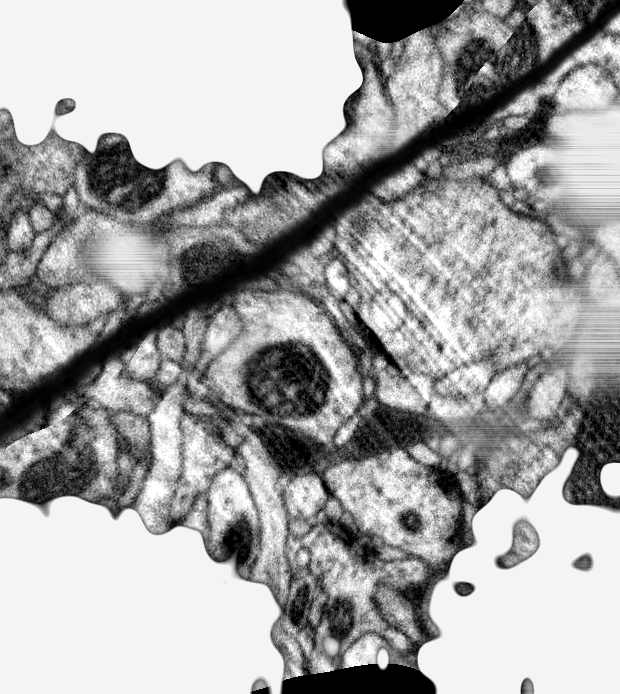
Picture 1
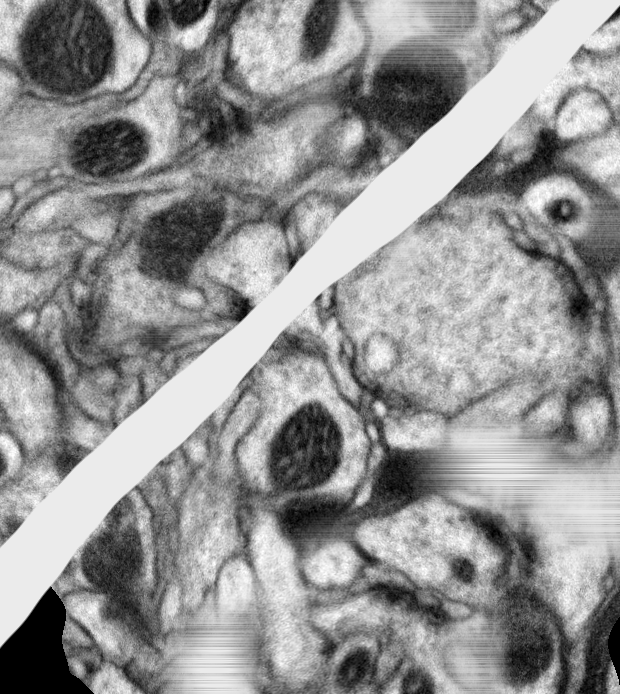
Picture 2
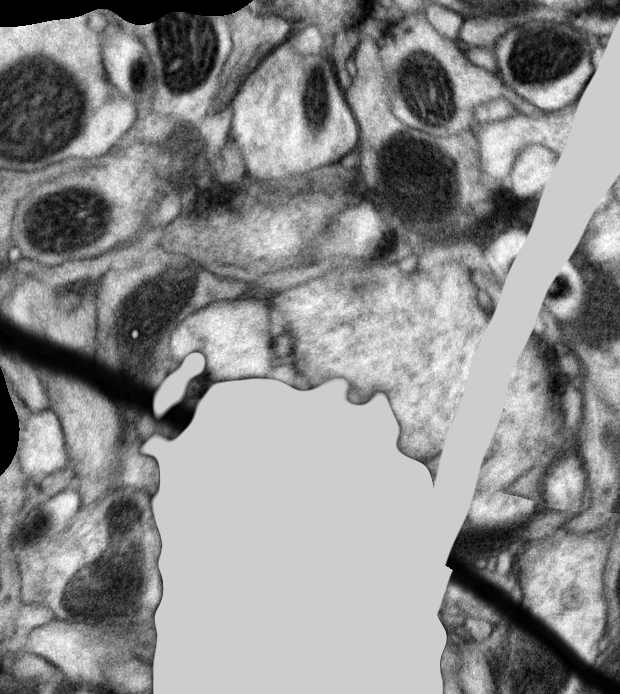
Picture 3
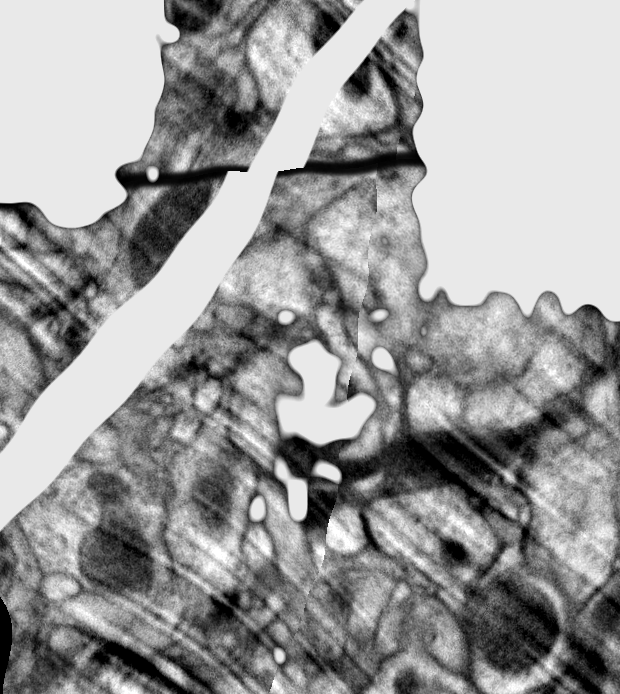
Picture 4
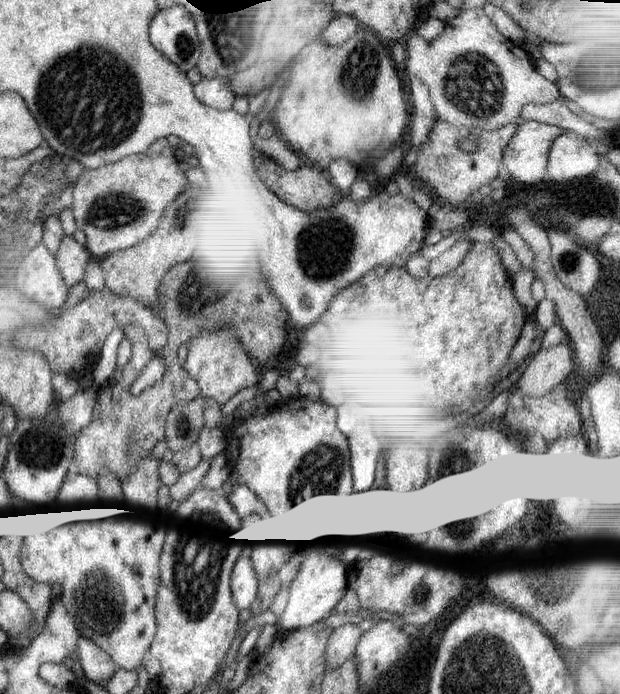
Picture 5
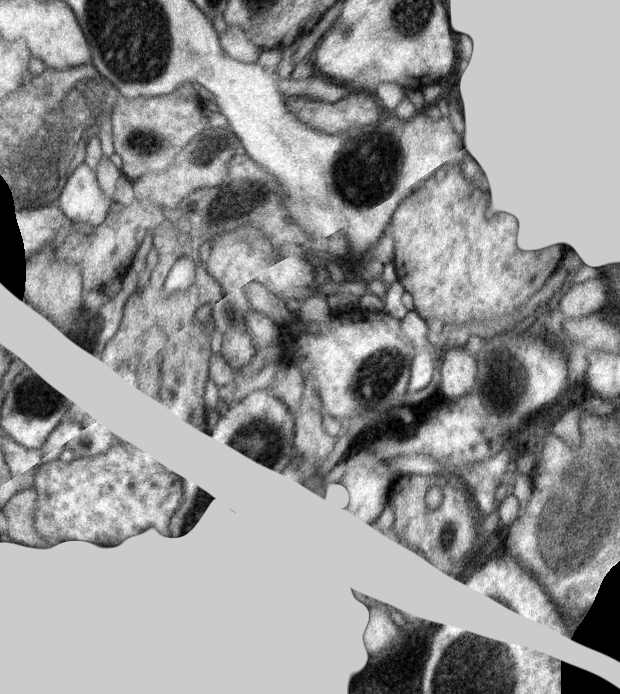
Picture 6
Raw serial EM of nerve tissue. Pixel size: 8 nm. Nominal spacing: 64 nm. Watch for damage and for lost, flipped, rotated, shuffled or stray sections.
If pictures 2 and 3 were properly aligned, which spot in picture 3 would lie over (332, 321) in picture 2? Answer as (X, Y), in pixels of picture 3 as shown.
(289, 368)

